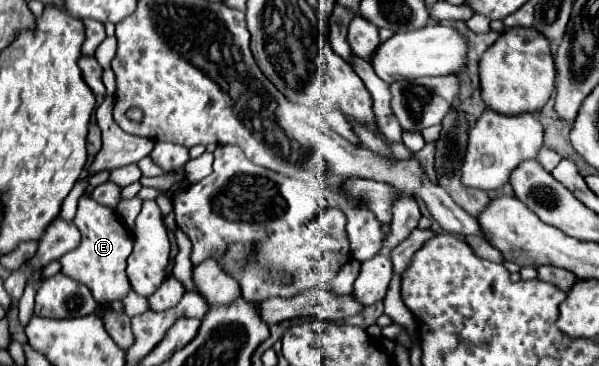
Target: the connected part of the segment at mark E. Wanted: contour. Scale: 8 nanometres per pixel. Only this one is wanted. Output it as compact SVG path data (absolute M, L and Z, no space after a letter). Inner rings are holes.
M87 195L79 199L79 209L73 223L81 231L81 243L77 249L69 251L67 255L59 259L63 265L63 273L87 285L89 291L93 293L93 299L99 305L107 305L115 299L123 299L131 291L131 285L125 273L125 261L133 249L131 231L127 231L119 223L115 209L99 205L97 201L93 201L93 197L87 197Z

